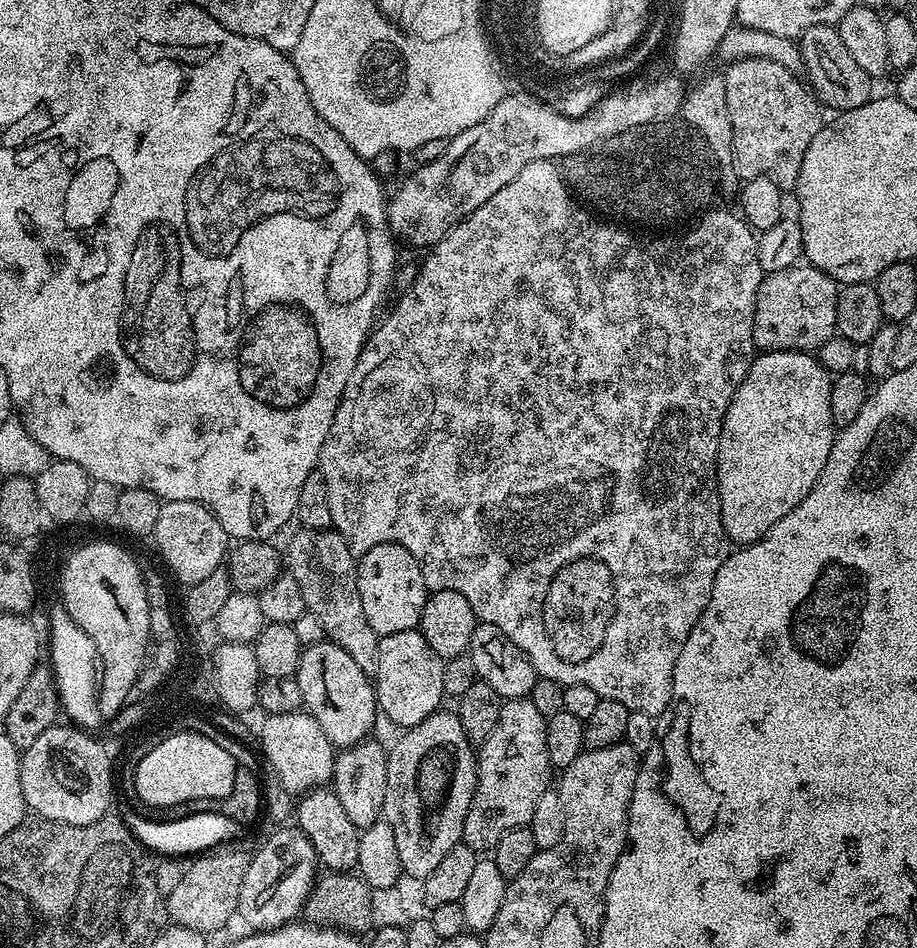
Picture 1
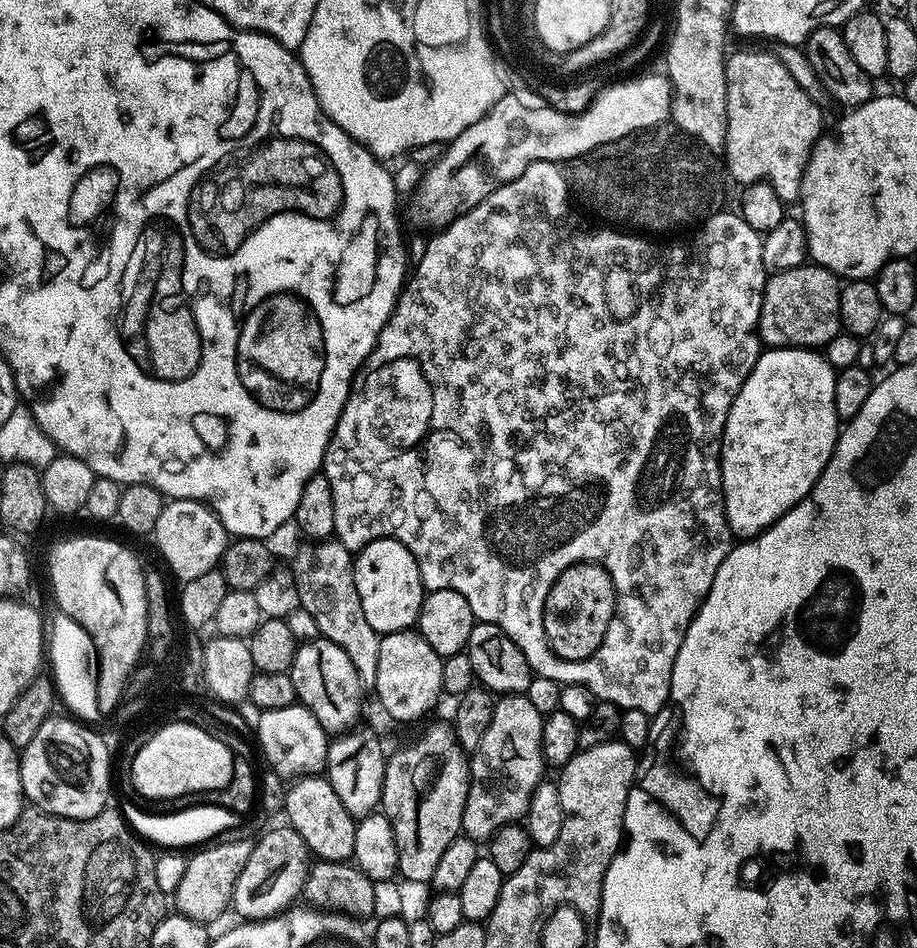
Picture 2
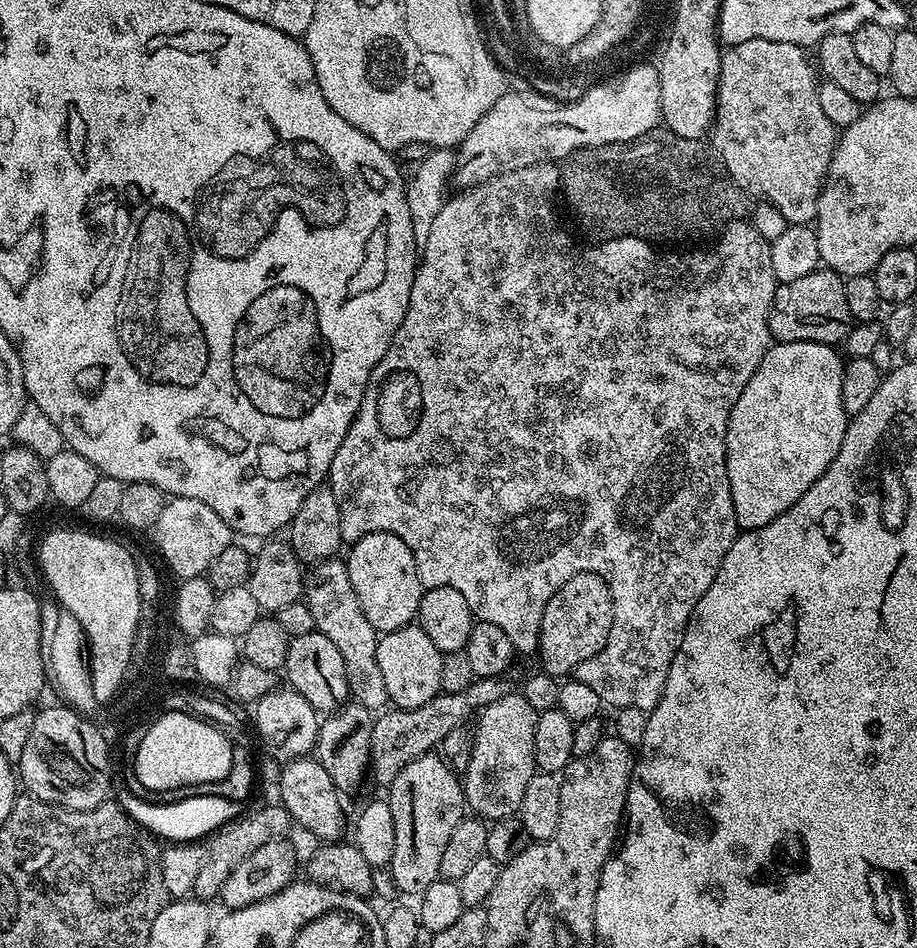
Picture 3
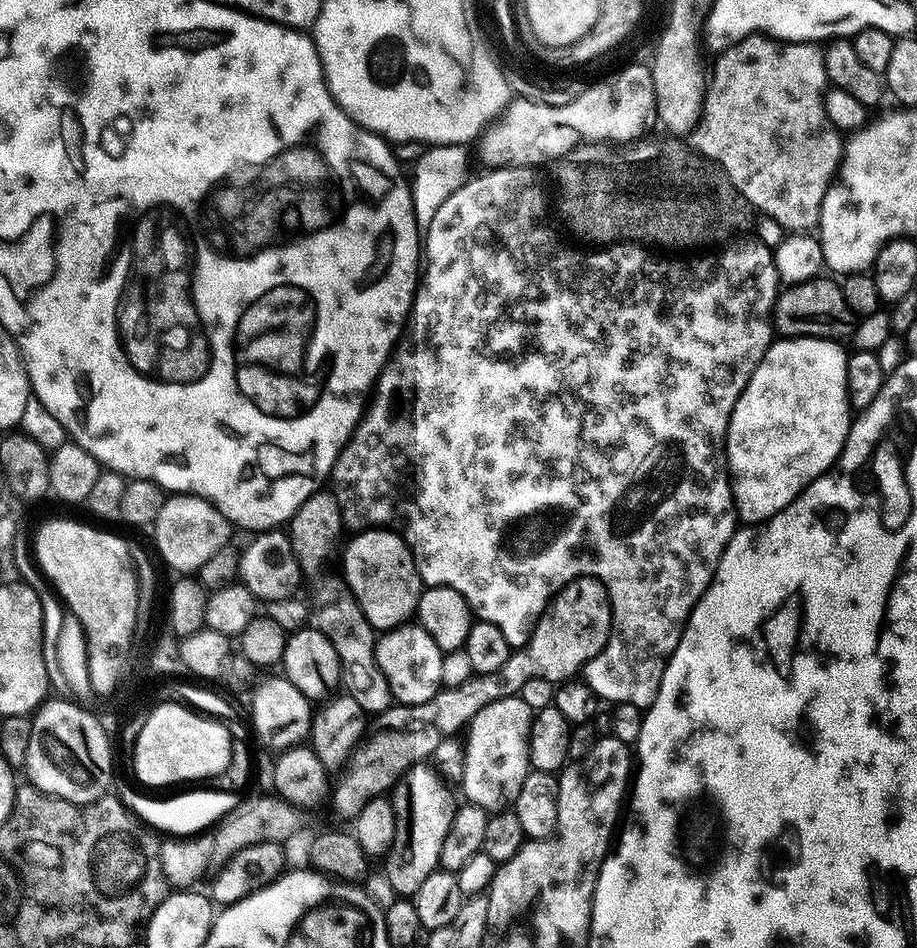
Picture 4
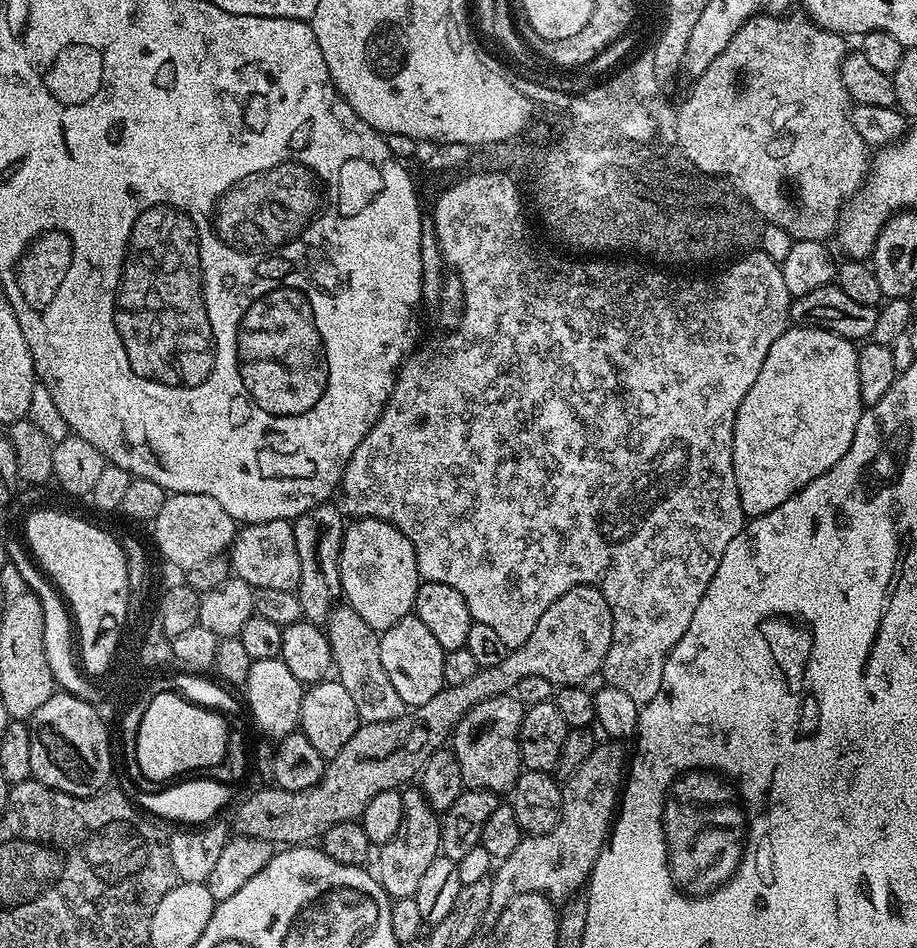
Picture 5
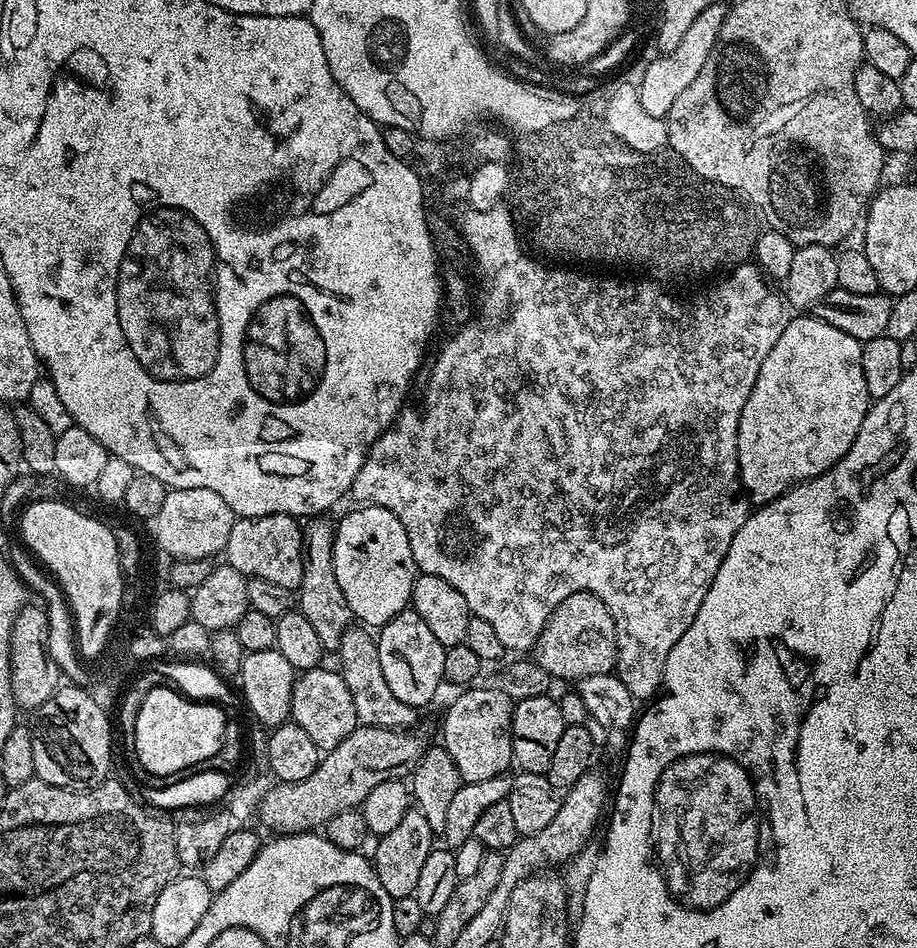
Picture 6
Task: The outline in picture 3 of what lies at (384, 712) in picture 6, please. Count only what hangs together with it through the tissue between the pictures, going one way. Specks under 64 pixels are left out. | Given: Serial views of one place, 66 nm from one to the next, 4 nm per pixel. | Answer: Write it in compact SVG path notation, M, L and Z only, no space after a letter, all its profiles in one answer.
M324 562L311 569L306 603L310 614L314 614L315 631L326 634L326 638L338 646L338 654L342 654L342 662L348 671L349 697L376 714L389 703L386 682L382 682L382 670L378 670L378 633L374 626L370 626L370 618L362 614L362 606L350 586L347 567L343 563L336 563Z

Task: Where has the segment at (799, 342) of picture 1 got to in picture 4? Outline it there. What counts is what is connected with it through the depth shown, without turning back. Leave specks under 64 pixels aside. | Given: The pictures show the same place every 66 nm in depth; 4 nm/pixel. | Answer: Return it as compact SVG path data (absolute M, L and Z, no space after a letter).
M817 278L785 287L777 295L776 305L772 308L772 322L781 337L817 336L823 340L844 342L856 331L858 317L850 310L850 306L846 306L840 284L824 279Z

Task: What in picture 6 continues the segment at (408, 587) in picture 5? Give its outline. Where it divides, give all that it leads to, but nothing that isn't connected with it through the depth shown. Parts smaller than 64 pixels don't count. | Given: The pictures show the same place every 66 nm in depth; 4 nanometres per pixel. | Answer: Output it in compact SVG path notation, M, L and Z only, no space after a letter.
M377 504L353 507L353 512L345 514L336 524L334 538L334 578L338 578L338 586L350 606L353 617L361 625L372 630L379 630L389 624L399 612L405 611L412 603L412 587L418 575L414 562L414 554L410 550L410 538L406 538L406 530L402 522L390 514L390 510L380 508Z

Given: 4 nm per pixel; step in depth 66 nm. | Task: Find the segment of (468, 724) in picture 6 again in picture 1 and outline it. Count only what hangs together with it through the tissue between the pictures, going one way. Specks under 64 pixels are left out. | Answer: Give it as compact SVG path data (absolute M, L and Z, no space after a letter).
M529 698L504 700L501 703L498 726L494 726L490 738L486 738L486 742L479 745L476 758L476 789L470 802L470 810L466 814L462 837L463 843L473 852L487 853L495 849L496 843L510 830L531 825L534 806L538 806L538 798L542 798L542 794L549 791L548 779L554 776L554 769L546 750L547 725L547 719L538 712L534 702Z

